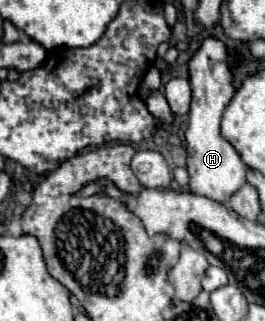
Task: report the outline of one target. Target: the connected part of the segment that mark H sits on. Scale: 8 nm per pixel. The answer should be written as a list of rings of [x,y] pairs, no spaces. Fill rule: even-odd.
[[[205,38],[201,48],[197,50],[197,54],[189,60],[189,82],[191,82],[191,110],[189,110],[189,126],[185,132],[187,138],[187,172],[189,172],[189,192],[191,194],[199,194],[205,198],[211,198],[215,202],[227,204],[229,198],[247,182],[245,174],[247,174],[247,166],[243,164],[241,156],[237,154],[237,150],[225,140],[221,138],[221,114],[225,110],[225,106],[231,102],[235,88],[233,88],[233,76],[231,76],[231,68],[229,68],[229,60],[233,60],[225,48],[223,42],[215,40],[215,38]]]

